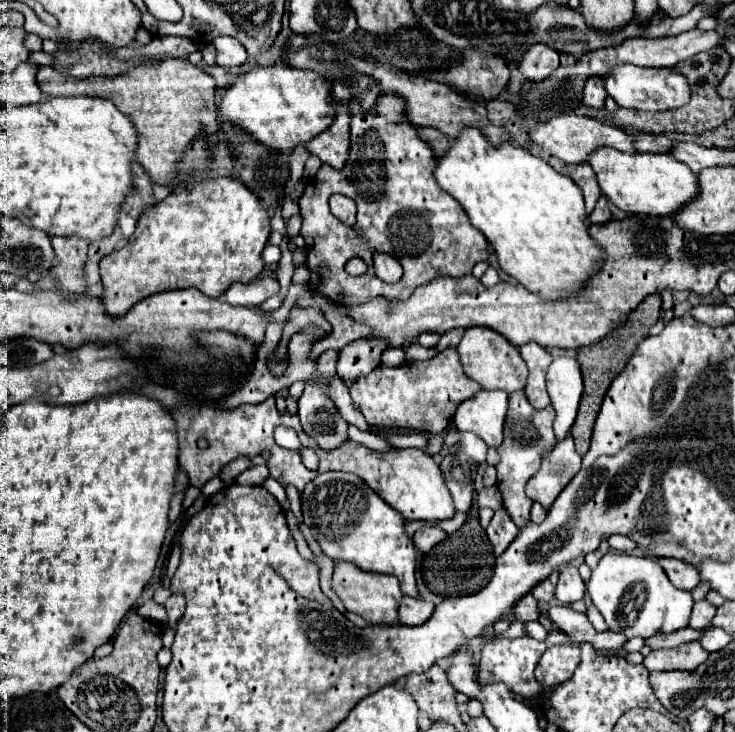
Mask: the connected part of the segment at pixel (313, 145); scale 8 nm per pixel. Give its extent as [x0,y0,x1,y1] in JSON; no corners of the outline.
[306,103,350,169]

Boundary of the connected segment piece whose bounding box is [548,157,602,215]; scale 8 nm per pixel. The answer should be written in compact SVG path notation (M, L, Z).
M550 157L548 161L558 173L564 173L568 175L580 189L582 189L582 195L584 195L584 203L586 203L586 215L592 213L598 197L602 195L600 187L598 187L598 181L596 181L596 175L592 171L592 167L588 163L582 163L582 165L570 165L570 163L562 163L554 157Z

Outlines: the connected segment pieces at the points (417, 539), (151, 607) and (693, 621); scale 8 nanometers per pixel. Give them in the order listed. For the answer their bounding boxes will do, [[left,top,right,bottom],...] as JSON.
[[414,527,446,553],[136,601,166,623],[690,599,716,629]]

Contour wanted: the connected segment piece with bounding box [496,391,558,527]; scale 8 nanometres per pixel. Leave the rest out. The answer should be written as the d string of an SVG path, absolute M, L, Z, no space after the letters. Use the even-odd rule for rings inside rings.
M524 391L510 393L510 409L508 409L506 427L504 427L504 443L496 449L498 455L500 455L500 461L496 465L496 473L498 473L496 485L502 493L504 509L510 513L512 521L518 527L522 527L530 519L532 501L530 501L530 497L526 497L526 491L524 491L526 481L540 469L542 459L558 443L558 439L554 437L554 431L552 431L552 421L554 421L554 409L552 407L536 411L528 403Z

